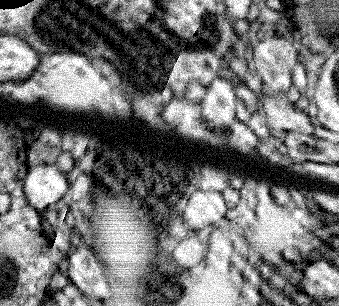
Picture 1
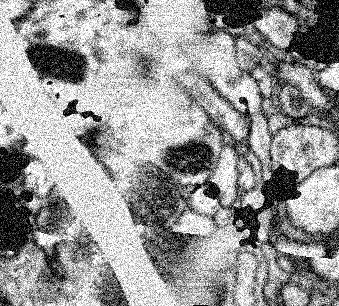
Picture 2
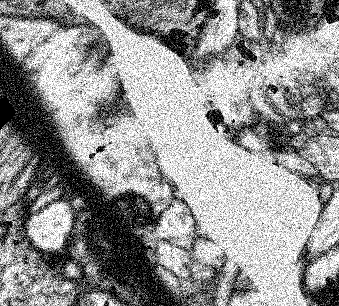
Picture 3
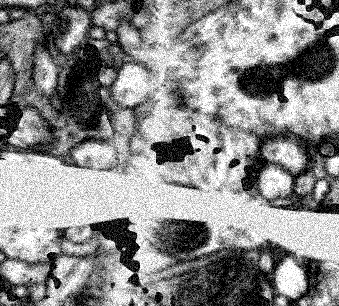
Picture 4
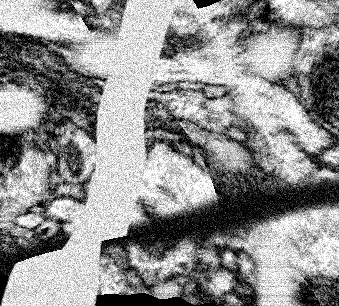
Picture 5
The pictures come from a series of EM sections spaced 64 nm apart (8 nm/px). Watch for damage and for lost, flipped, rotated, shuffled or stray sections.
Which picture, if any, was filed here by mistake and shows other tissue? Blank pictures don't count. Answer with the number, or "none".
5

